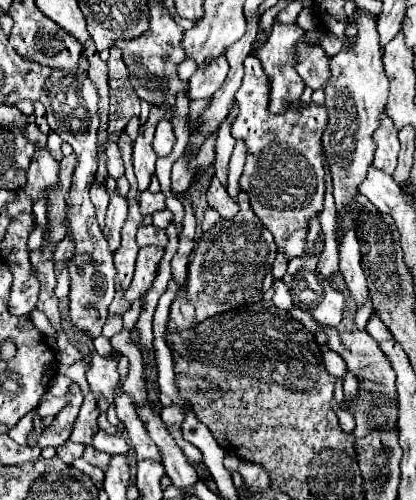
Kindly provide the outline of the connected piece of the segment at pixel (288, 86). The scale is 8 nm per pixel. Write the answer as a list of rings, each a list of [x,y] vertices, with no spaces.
[[[274,21],[270,39],[266,41],[264,47],[260,47],[256,51],[256,57],[262,61],[262,67],[270,77],[270,87],[272,87],[272,91],[270,91],[270,109],[272,109],[272,113],[282,113],[284,109],[290,109],[292,105],[296,105],[300,101],[300,95],[302,95],[302,89],[304,89],[304,81],[294,69],[296,59],[298,59],[294,45],[302,37],[304,37],[304,29],[302,27],[298,27],[298,25],[282,25],[282,23]]]

